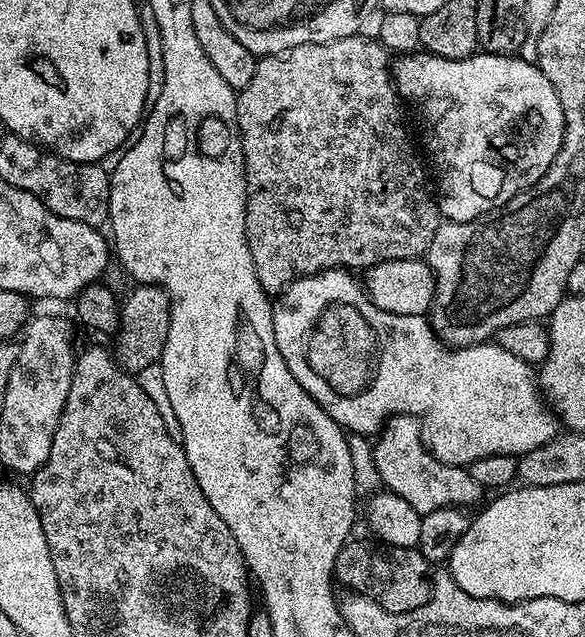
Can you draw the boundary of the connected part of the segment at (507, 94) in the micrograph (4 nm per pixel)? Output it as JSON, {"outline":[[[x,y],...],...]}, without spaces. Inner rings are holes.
{"outline":[[[415,50],[412,52],[407,52],[405,54],[399,55],[397,59],[393,61],[392,64],[392,75],[395,81],[395,87],[398,90],[399,97],[407,105],[414,104],[414,108],[418,111],[418,116],[422,119],[422,140],[426,143],[425,155],[428,157],[430,155],[430,160],[434,163],[434,168],[438,171],[438,192],[436,188],[436,199],[438,201],[438,211],[447,221],[455,220],[456,222],[468,222],[469,220],[481,220],[483,218],[489,217],[491,214],[497,213],[499,210],[506,207],[506,203],[516,195],[517,192],[522,192],[525,188],[530,188],[539,180],[542,175],[548,170],[548,166],[552,166],[552,162],[556,158],[556,154],[560,154],[560,146],[564,142],[564,110],[560,110],[560,98],[556,98],[556,90],[552,90],[552,82],[548,82],[548,78],[544,78],[544,74],[538,69],[537,63],[531,62],[530,64],[526,60],[521,60],[522,56],[515,55],[502,55],[500,53],[492,53],[488,51],[479,50],[474,53],[474,55],[468,58],[460,58],[459,60],[449,60],[448,58],[440,58],[439,56],[433,56],[431,52],[425,50]]]}

